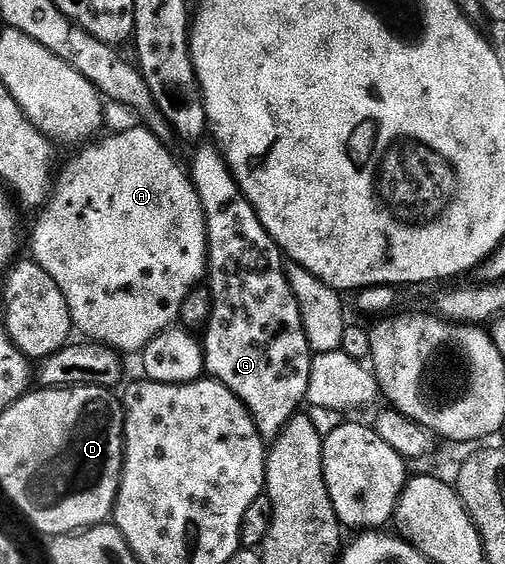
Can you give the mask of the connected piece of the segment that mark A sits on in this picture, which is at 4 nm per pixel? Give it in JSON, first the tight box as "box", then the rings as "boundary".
{"box":[29,126,209,354],"boundary":[[[138,126],[138,128],[129,128],[126,132],[117,132],[114,136],[109,136],[106,140],[101,140],[98,142],[94,148],[89,148],[69,169],[65,172],[65,177],[60,177],[59,185],[56,187],[55,195],[52,197],[52,200],[49,202],[48,206],[40,213],[41,217],[37,220],[37,225],[33,228],[33,237],[30,238],[29,244],[33,247],[33,252],[31,252],[31,259],[33,259],[42,270],[47,274],[51,274],[51,278],[55,282],[55,286],[59,286],[59,290],[63,290],[63,298],[67,298],[67,306],[69,307],[69,314],[73,317],[73,322],[76,328],[76,331],[79,333],[86,332],[86,337],[92,338],[94,341],[109,345],[110,347],[120,350],[122,353],[128,354],[128,352],[137,352],[140,353],[142,350],[147,347],[155,337],[157,337],[160,332],[164,332],[166,328],[176,325],[178,323],[177,315],[181,312],[181,307],[185,304],[185,299],[189,296],[189,291],[196,286],[197,283],[202,283],[203,277],[207,272],[207,261],[209,258],[209,233],[205,231],[205,212],[201,208],[201,199],[197,197],[197,190],[193,186],[192,179],[187,175],[186,169],[185,172],[181,169],[181,164],[172,156],[170,145],[164,144],[159,138],[155,138],[155,134],[149,131],[148,128],[144,126]]]}

